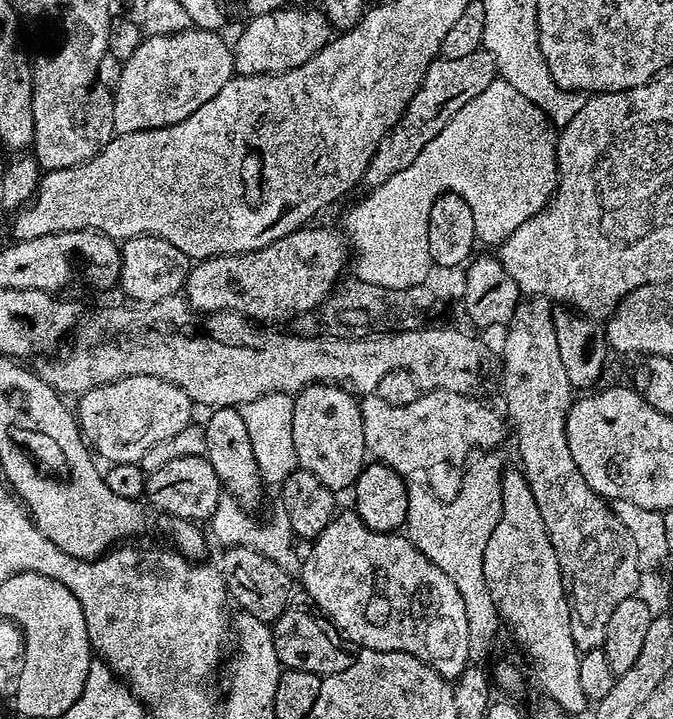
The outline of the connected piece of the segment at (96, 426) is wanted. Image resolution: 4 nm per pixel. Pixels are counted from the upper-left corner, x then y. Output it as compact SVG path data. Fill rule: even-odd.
M153 375L124 376L109 384L93 385L86 391L88 392L81 398L78 406L76 405L77 421L95 453L106 458L110 464L139 463L146 450L178 434L178 430L182 430L194 420L192 399L174 382Z

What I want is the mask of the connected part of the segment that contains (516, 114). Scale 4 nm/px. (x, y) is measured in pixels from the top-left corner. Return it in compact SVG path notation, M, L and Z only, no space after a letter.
M499 78L490 82L478 98L470 98L430 142L406 166L406 170L398 170L386 182L371 189L365 200L360 200L352 208L352 213L342 225L346 239L350 245L351 255L356 260L355 279L370 282L374 286L386 286L390 290L413 288L427 281L427 276L434 272L430 258L430 242L428 241L428 223L430 222L430 206L444 192L453 192L466 198L466 206L474 210L474 226L477 241L489 240L492 246L499 246L514 230L530 218L534 218L547 206L556 192L556 138L554 125L548 115L530 98L518 94L510 82Z

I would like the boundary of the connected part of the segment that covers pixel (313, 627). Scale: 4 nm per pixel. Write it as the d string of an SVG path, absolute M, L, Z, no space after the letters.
M289 603L288 608L282 610L280 617L270 625L274 654L278 654L281 669L306 670L321 678L346 670L346 666L350 666L354 659L353 645L349 644L348 639L332 625L331 620L311 603L296 603Z

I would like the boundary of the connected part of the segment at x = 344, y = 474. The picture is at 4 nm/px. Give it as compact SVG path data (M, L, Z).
M307 384L294 396L294 450L296 463L310 470L332 492L351 489L366 463L360 400L337 384Z

